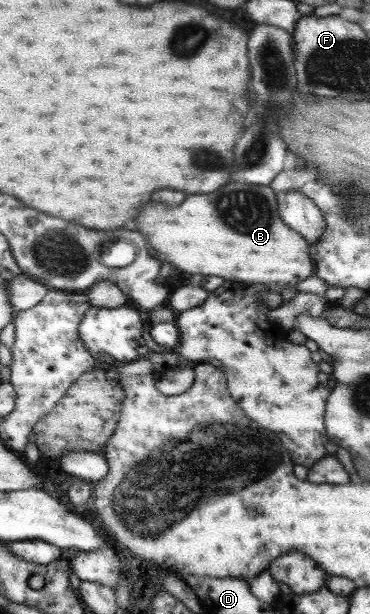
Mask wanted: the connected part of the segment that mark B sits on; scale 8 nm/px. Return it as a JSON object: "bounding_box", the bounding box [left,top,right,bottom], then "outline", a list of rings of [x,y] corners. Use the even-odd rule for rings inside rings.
{"bounding_box":[135,180,314,290],"outline":[[[229,180],[224,186],[207,194],[189,194],[175,208],[147,202],[141,206],[135,222],[137,232],[141,232],[147,246],[155,249],[157,260],[161,264],[168,262],[188,275],[219,276],[224,281],[263,284],[268,290],[279,290],[283,286],[296,285],[314,274],[314,262],[309,256],[307,242],[281,221],[277,213],[276,195],[269,186]]]}

